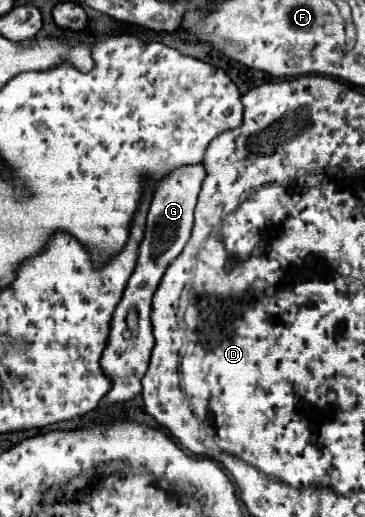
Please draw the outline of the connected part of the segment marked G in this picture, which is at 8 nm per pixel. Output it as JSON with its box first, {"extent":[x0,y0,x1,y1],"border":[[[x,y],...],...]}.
{"extent":[100,162,206,402],"border":[[[202,162],[180,166],[176,168],[176,172],[168,172],[168,176],[164,176],[164,180],[160,180],[160,184],[156,186],[156,192],[154,192],[154,198],[148,210],[148,218],[146,218],[144,240],[140,242],[138,264],[112,316],[108,346],[102,352],[102,360],[100,360],[104,374],[112,380],[112,390],[104,396],[104,402],[126,402],[126,400],[132,400],[142,390],[140,380],[146,374],[150,352],[154,346],[152,324],[150,324],[152,322],[150,320],[152,296],[166,268],[172,264],[172,260],[180,256],[186,242],[190,240],[190,232],[194,224],[194,208],[196,208],[196,200],[198,200],[204,176],[206,172],[204,172]]]}

